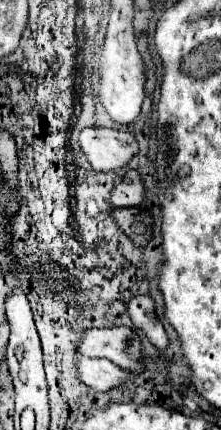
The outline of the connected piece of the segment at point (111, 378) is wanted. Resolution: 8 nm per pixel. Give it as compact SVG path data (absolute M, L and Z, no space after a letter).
M75 352L75 368L79 380L85 386L101 392L107 392L129 378L129 370L115 366L105 358L87 358L81 356L79 352Z

